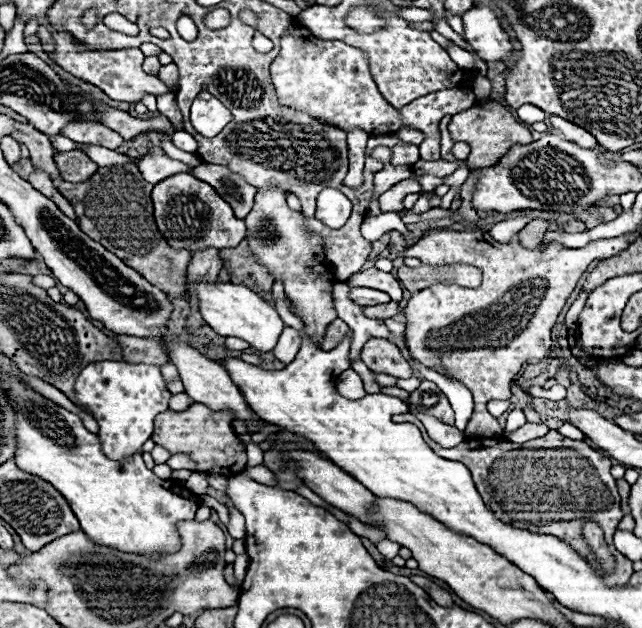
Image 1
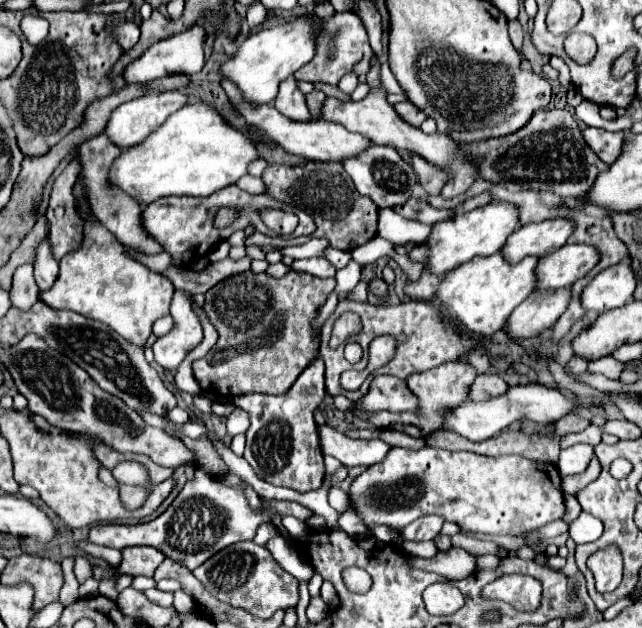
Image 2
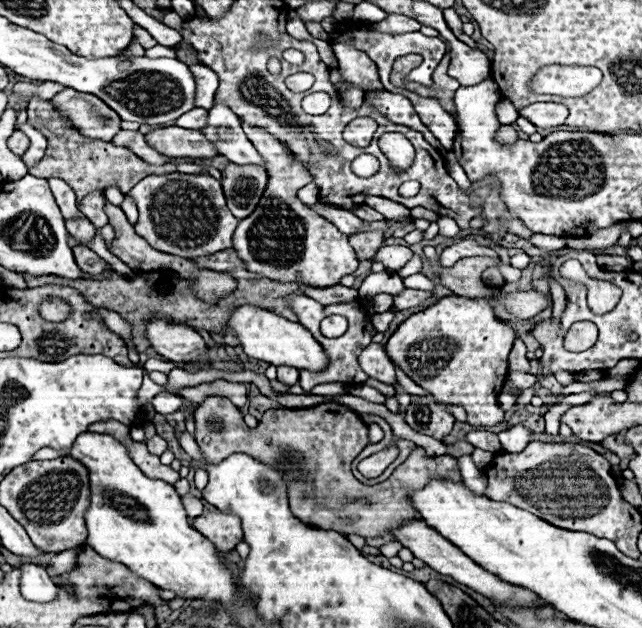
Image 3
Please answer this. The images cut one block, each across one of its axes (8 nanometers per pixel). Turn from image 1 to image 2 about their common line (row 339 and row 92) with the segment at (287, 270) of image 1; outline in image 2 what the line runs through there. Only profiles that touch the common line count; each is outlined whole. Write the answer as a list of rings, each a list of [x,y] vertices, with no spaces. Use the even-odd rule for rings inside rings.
[[[314,90],[314,92],[310,92],[310,94],[306,94],[306,104],[308,104],[308,108],[310,108],[310,112],[318,118],[320,116],[320,104],[324,102],[324,92],[318,92],[318,90]]]

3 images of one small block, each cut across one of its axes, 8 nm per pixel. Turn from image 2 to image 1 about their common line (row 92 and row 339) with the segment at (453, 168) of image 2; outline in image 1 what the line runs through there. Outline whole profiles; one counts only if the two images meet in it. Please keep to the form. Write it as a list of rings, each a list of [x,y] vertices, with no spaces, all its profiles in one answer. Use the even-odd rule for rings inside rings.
[[[370,338],[362,348],[362,362],[374,374],[388,374],[394,378],[410,378],[412,368],[400,354],[398,346],[384,338]]]

